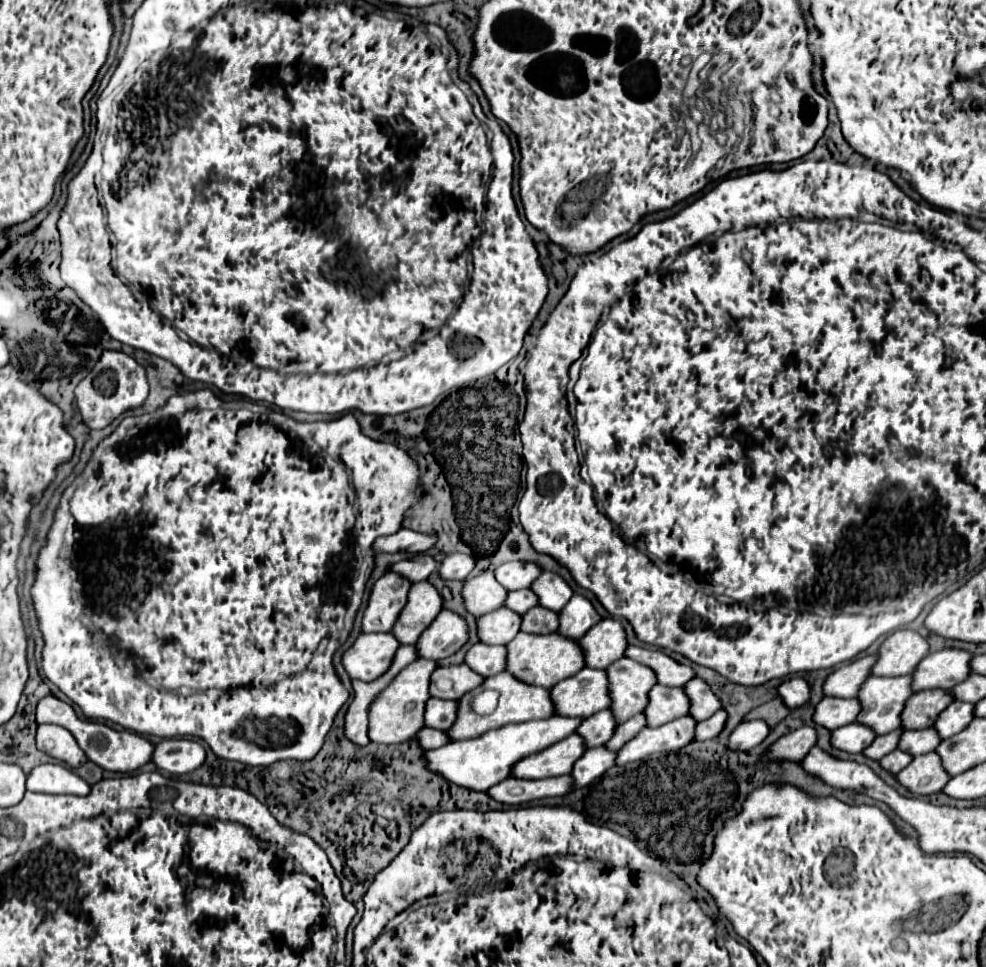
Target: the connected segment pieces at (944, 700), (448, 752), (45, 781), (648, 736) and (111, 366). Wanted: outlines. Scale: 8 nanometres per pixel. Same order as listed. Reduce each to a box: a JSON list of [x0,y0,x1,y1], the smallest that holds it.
[[901,690,951,730],[425,716,581,792],[27,764,89,796],[615,716,697,766],[75,352,149,430]]

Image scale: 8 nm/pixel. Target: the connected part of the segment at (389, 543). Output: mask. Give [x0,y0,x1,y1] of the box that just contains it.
[373,530,437,554]

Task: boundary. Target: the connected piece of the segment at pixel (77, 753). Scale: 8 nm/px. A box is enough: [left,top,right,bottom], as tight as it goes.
[37,724,87,768]

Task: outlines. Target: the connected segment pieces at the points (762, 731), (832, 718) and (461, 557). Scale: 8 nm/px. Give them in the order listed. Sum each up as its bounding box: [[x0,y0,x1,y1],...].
[[727,720,769,750],[813,698,861,730],[439,554,475,580]]

